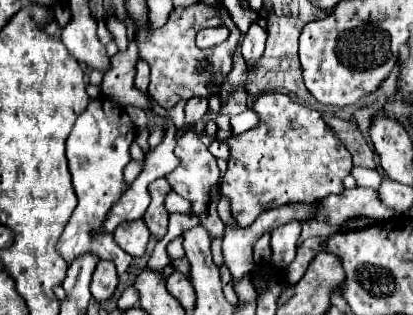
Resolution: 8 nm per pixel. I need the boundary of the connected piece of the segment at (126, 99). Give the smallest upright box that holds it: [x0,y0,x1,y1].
[101,41,153,113]

